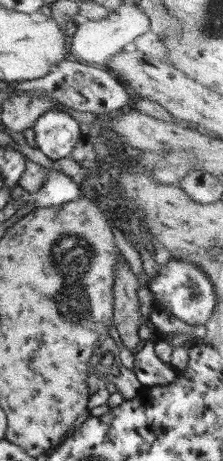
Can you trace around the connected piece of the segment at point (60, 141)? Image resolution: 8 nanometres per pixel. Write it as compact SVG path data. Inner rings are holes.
M57 109L39 116L32 127L37 148L52 160L70 156L78 140L85 137L83 125Z

